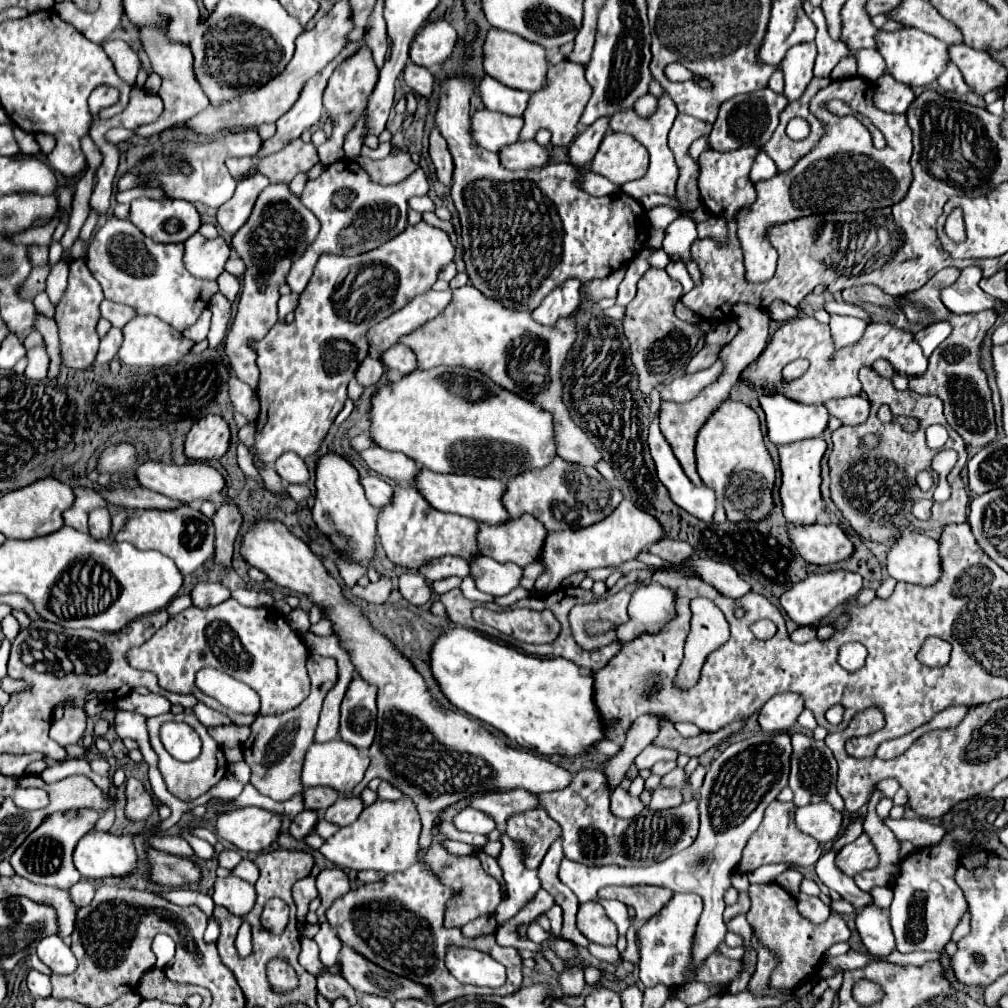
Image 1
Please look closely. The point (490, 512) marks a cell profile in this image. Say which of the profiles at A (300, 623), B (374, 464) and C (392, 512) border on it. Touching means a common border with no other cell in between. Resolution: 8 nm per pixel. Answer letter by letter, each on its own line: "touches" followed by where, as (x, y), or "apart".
A: apart
B: touches (415, 476)
C: touches (439, 509)

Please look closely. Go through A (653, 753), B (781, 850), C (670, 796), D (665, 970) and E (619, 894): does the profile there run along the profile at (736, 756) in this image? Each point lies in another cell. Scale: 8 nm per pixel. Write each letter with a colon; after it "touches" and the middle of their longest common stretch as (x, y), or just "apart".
A: apart
B: touches (753, 833)
C: apart
D: touches (698, 918)
E: touches (629, 886)

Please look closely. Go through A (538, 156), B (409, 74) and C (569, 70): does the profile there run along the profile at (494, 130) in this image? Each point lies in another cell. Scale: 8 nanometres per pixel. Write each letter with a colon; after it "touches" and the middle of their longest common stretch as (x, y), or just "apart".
A: touches (508, 144)
B: apart
C: touches (522, 126)

